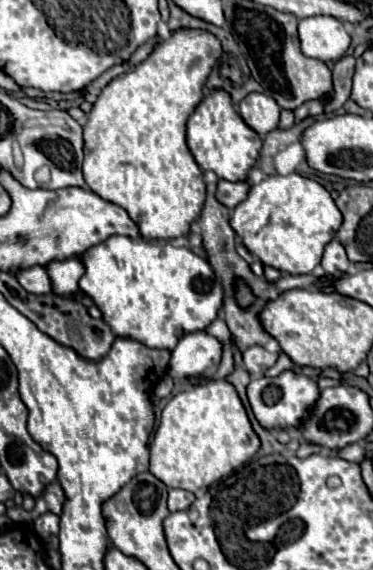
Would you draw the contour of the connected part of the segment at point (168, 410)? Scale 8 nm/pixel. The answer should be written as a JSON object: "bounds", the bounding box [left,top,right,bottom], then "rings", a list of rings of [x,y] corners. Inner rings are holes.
{"bounds":[150,380,260,492],"rings":[[[212,380],[208,384],[176,394],[164,406],[160,424],[150,444],[150,474],[162,480],[168,488],[182,488],[188,492],[196,492],[200,488],[208,488],[212,482],[230,474],[234,468],[244,466],[256,454],[258,448],[260,448],[260,440],[250,426],[248,414],[234,386],[226,380]]]}

